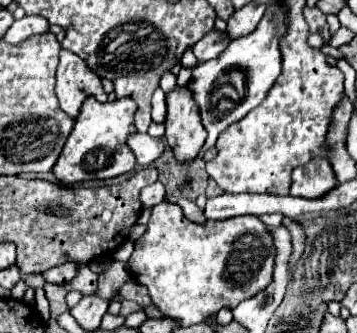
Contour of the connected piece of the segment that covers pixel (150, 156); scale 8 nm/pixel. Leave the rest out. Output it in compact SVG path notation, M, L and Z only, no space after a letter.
M135 133L133 137L129 137L129 147L137 155L137 163L143 165L143 167L157 161L165 151L163 141L155 139L155 137L149 137L147 133Z

